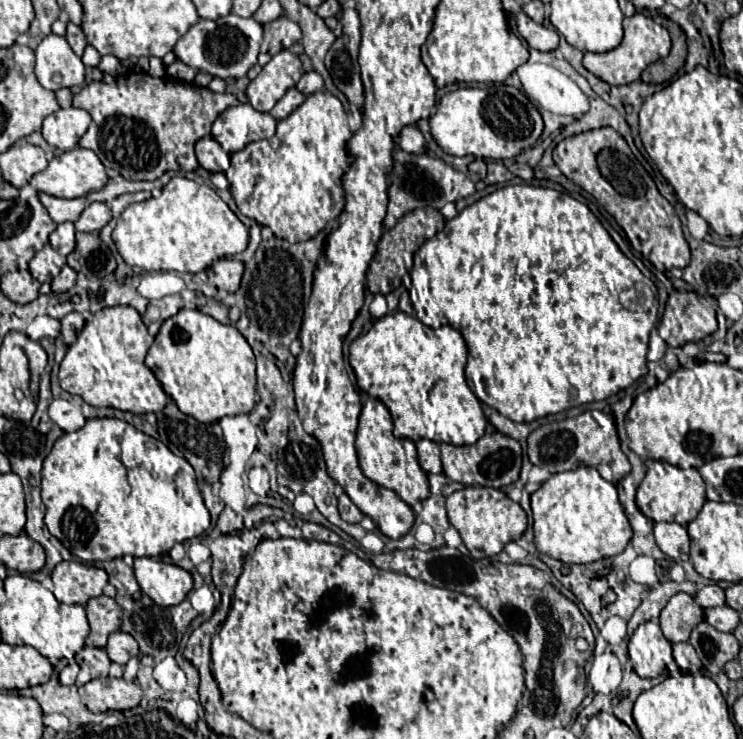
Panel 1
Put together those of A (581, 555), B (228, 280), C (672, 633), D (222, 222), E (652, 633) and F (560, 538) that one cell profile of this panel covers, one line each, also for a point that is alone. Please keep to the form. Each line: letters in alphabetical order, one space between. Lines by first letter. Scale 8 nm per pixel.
A F
B
C
D
E

